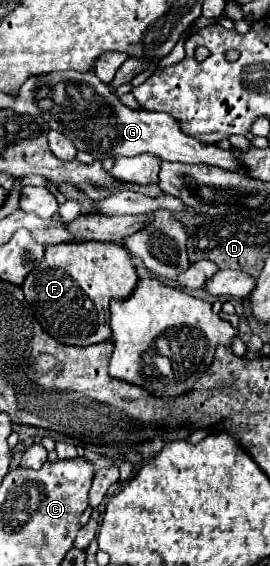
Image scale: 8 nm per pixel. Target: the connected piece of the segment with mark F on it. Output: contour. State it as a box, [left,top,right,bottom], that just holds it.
[23,243,137,345]

